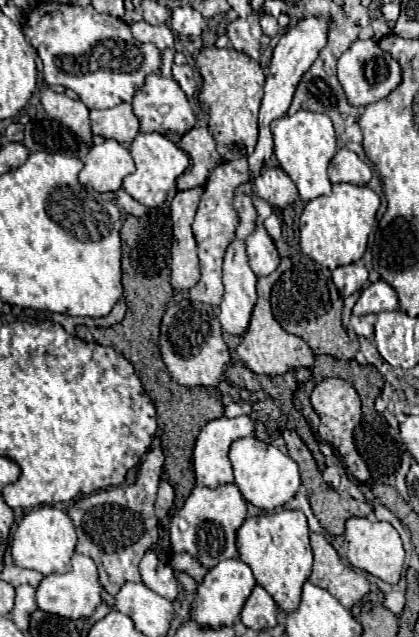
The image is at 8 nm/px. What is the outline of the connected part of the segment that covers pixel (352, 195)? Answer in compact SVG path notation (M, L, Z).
M338 183L332 185L332 193L324 197L316 197L306 203L300 215L300 247L302 251L316 263L328 267L332 271L332 281L342 297L358 291L366 279L368 271L362 259L368 243L368 235L376 221L376 211L380 207L378 195L370 187Z

